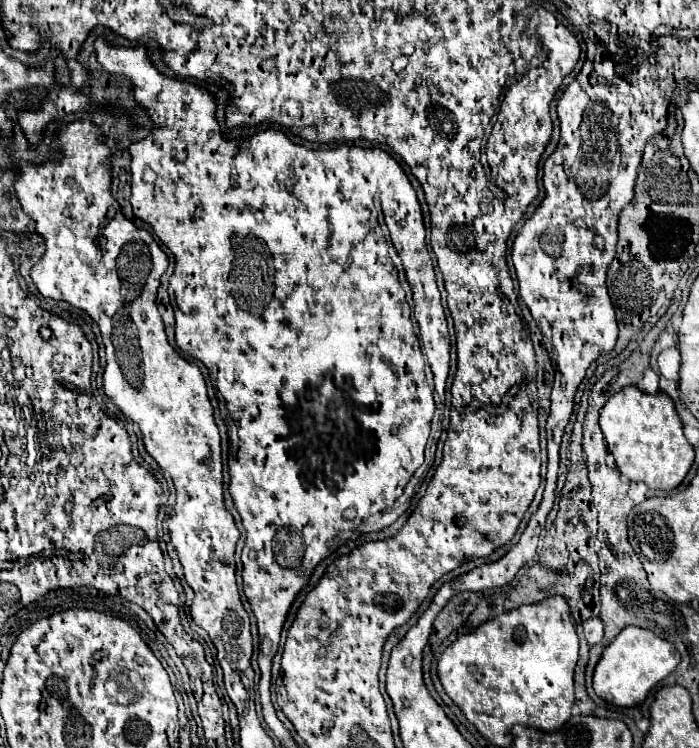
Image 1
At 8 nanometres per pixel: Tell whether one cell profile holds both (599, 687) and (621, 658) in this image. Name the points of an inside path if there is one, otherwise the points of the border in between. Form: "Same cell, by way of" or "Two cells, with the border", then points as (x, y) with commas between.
Same cell, by way of (607, 683)

